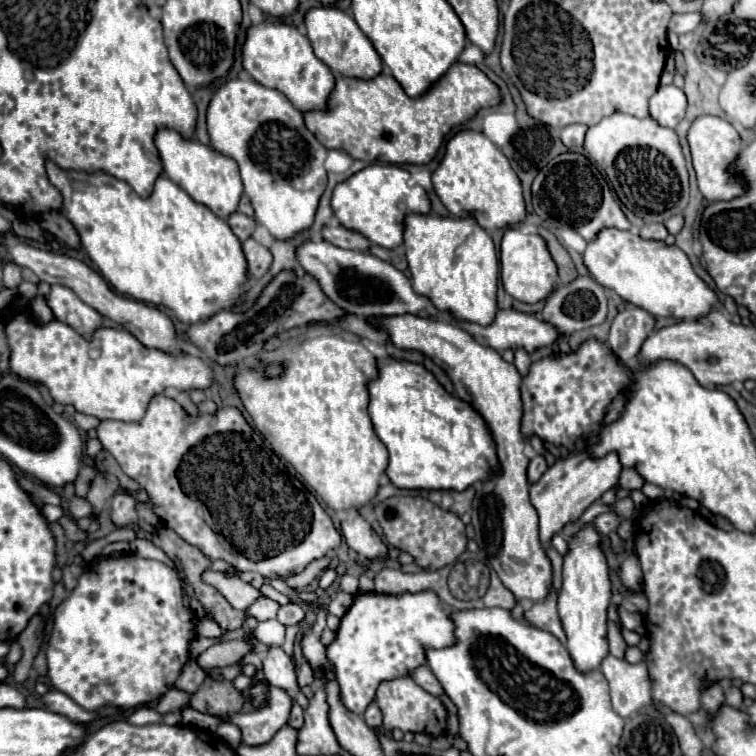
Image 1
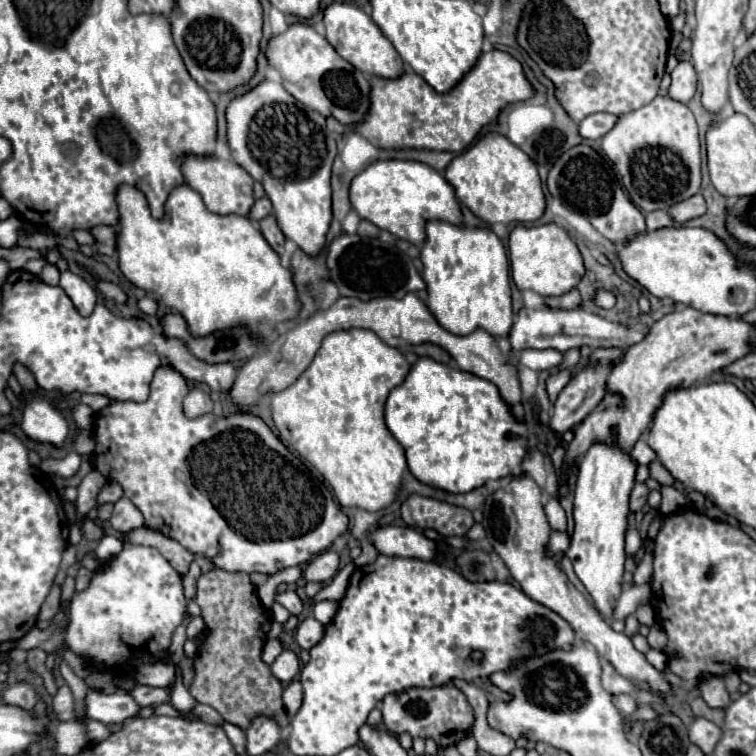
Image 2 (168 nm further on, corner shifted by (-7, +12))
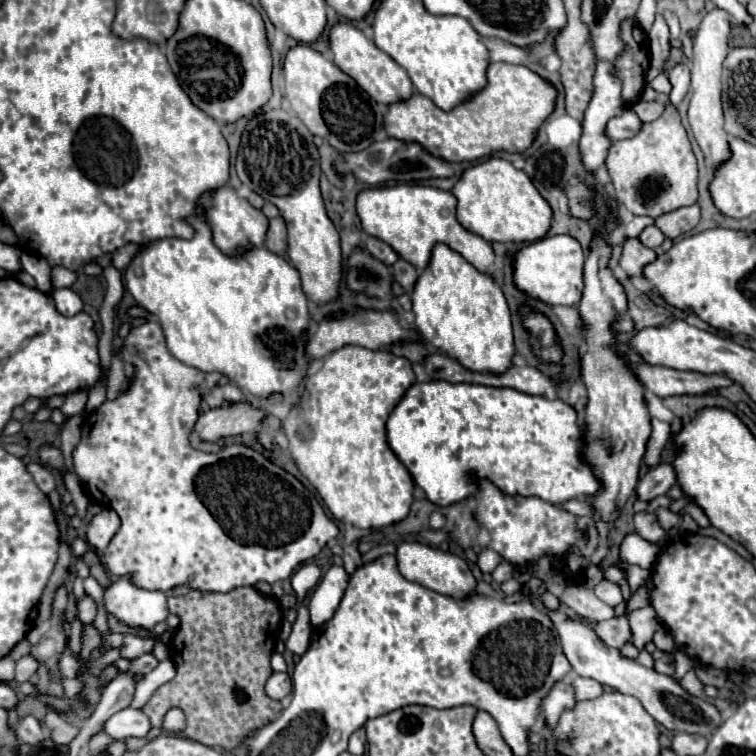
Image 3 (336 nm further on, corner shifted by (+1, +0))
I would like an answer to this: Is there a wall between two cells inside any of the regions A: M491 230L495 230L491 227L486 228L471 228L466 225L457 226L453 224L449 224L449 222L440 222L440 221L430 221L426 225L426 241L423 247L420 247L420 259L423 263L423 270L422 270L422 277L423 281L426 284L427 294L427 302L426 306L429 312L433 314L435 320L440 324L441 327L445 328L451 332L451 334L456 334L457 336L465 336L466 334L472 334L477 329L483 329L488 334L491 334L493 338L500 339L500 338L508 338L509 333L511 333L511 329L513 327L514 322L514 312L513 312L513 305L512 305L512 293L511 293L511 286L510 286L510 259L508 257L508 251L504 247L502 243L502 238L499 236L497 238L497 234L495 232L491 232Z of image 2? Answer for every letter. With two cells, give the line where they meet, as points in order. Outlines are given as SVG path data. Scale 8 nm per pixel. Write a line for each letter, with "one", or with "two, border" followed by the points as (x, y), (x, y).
A: one

